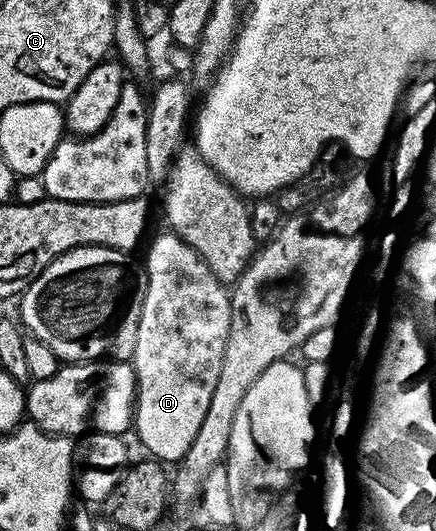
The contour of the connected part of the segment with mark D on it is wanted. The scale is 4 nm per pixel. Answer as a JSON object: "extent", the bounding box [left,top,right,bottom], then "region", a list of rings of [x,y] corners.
{"extent":[132,232,230,463],"region":[[[173,232],[158,234],[145,247],[146,262],[144,261],[144,300],[140,308],[140,324],[136,328],[136,346],[132,355],[134,375],[138,378],[138,397],[134,403],[133,429],[138,429],[138,438],[142,446],[147,450],[147,455],[161,460],[163,463],[181,463],[182,458],[192,448],[192,440],[196,440],[196,432],[200,432],[200,424],[204,424],[204,416],[208,413],[208,404],[212,404],[212,391],[216,389],[217,377],[220,376],[220,368],[223,366],[224,348],[228,344],[228,328],[230,327],[230,290],[216,276],[212,276],[212,268],[204,264],[204,260],[187,244],[183,238]]]}

